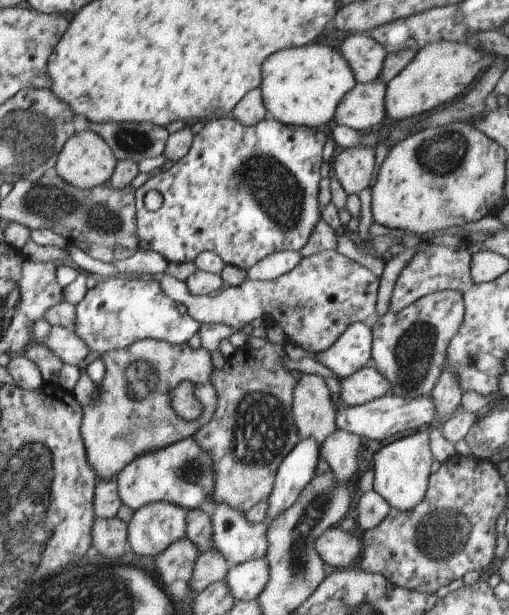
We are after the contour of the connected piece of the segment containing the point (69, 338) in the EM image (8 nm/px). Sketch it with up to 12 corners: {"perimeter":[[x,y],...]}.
{"perimeter":[[51,326],[43,346],[64,364],[90,352],[73,328]]}

